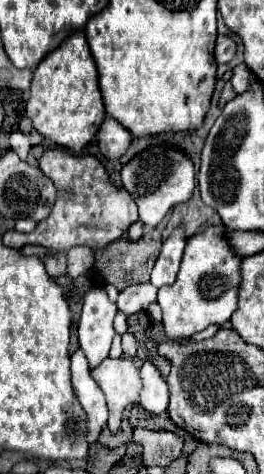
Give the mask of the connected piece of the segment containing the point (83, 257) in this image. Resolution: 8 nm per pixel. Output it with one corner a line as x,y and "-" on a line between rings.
72,247
68,251
68,273
80,277
94,265
94,251
90,247

